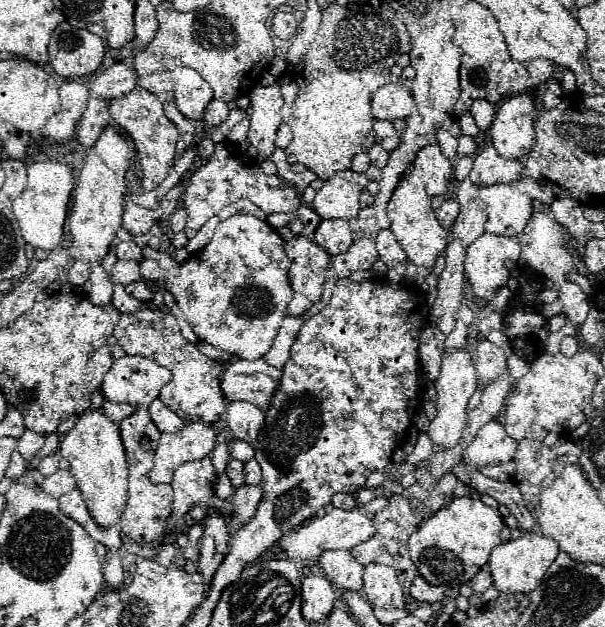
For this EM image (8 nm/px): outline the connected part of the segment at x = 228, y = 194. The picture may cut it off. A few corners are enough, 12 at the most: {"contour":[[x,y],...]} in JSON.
{"contour":[[215,144],[187,180],[191,238],[223,206],[293,212],[297,196],[259,160]]}

